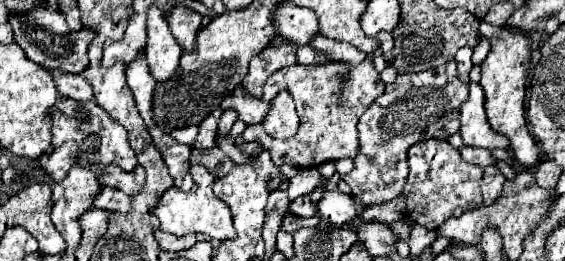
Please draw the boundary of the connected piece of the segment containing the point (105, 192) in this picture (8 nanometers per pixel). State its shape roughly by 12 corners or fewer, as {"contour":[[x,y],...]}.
{"contour":[[103,186],[95,208],[129,212],[125,192]]}

